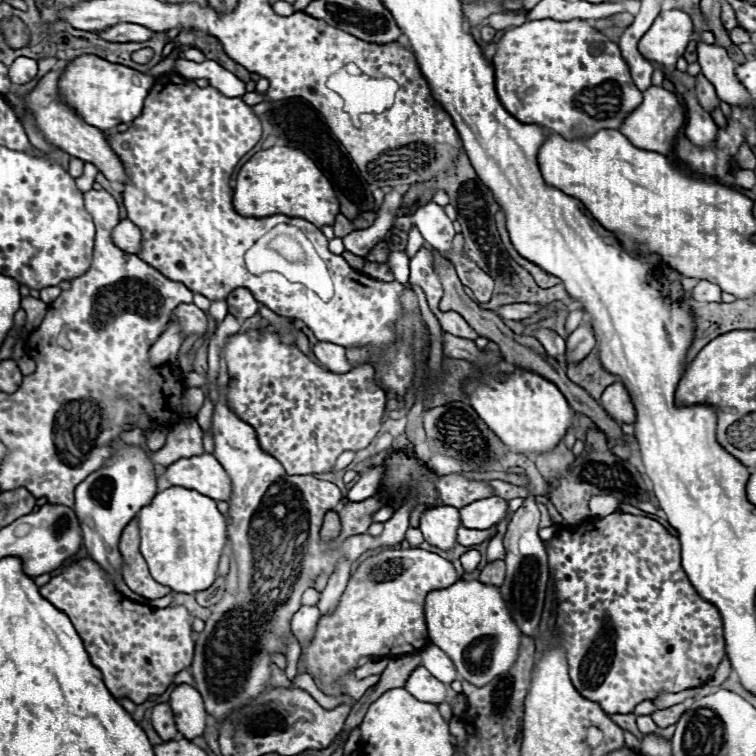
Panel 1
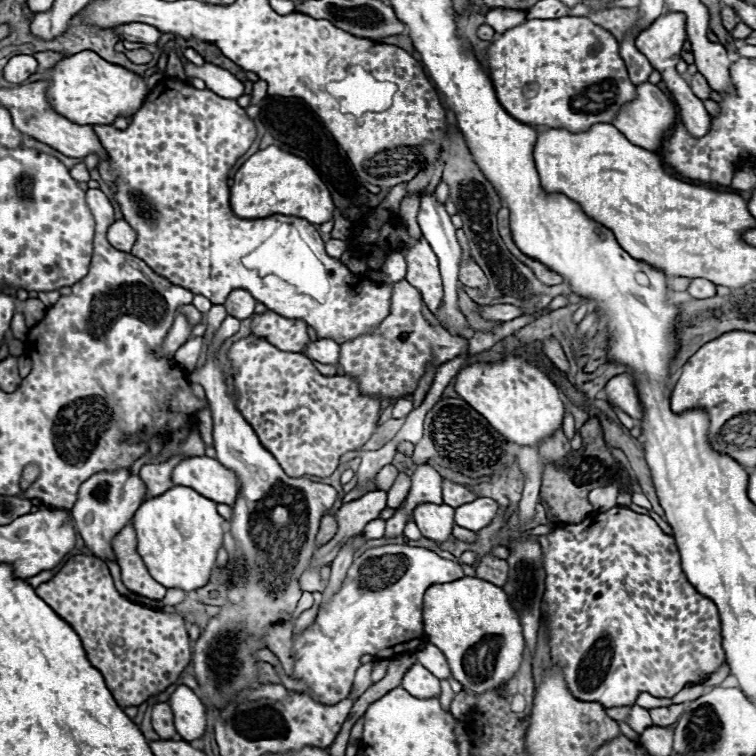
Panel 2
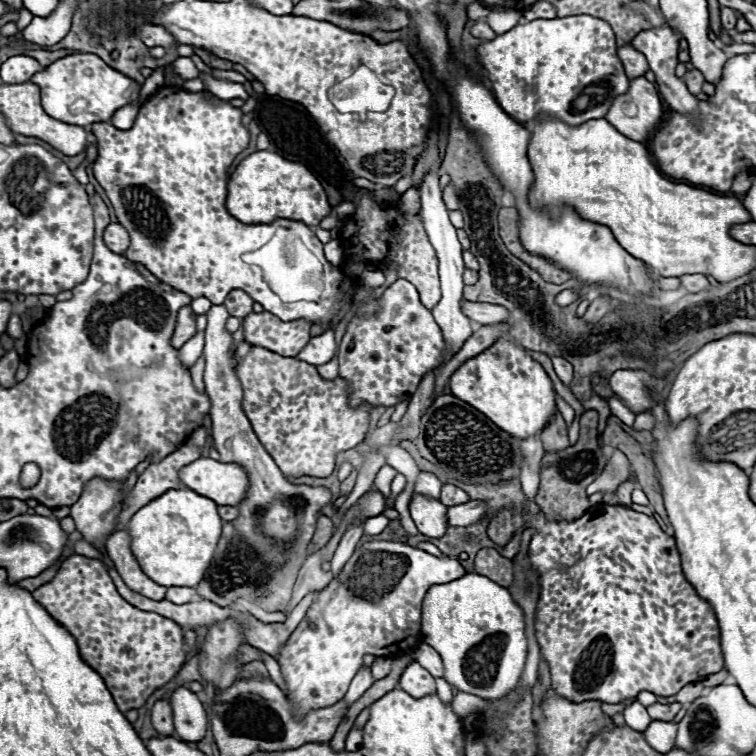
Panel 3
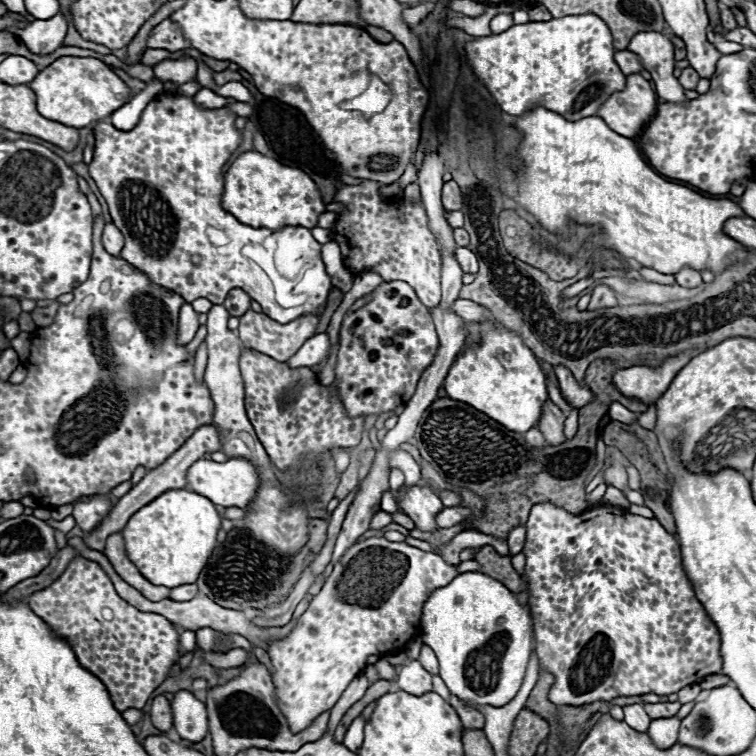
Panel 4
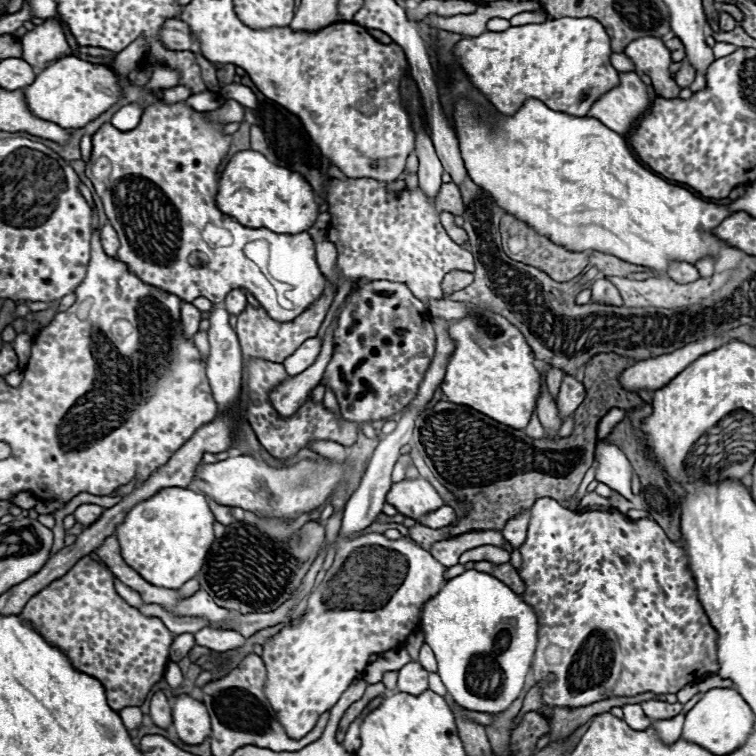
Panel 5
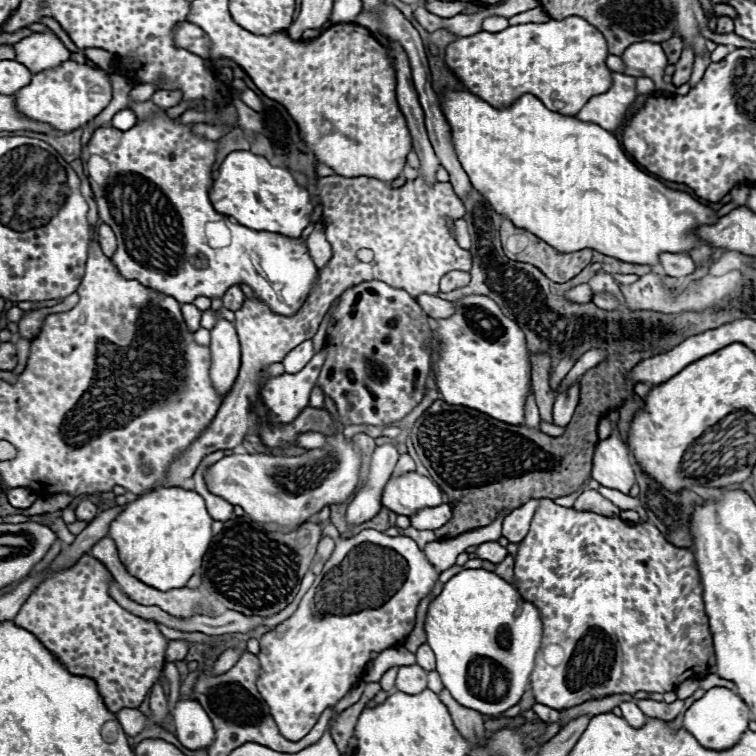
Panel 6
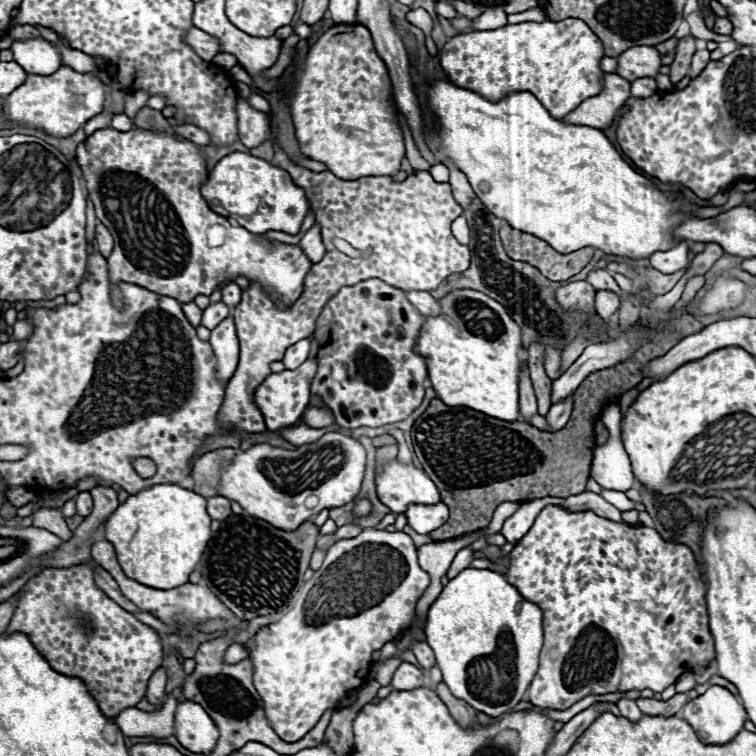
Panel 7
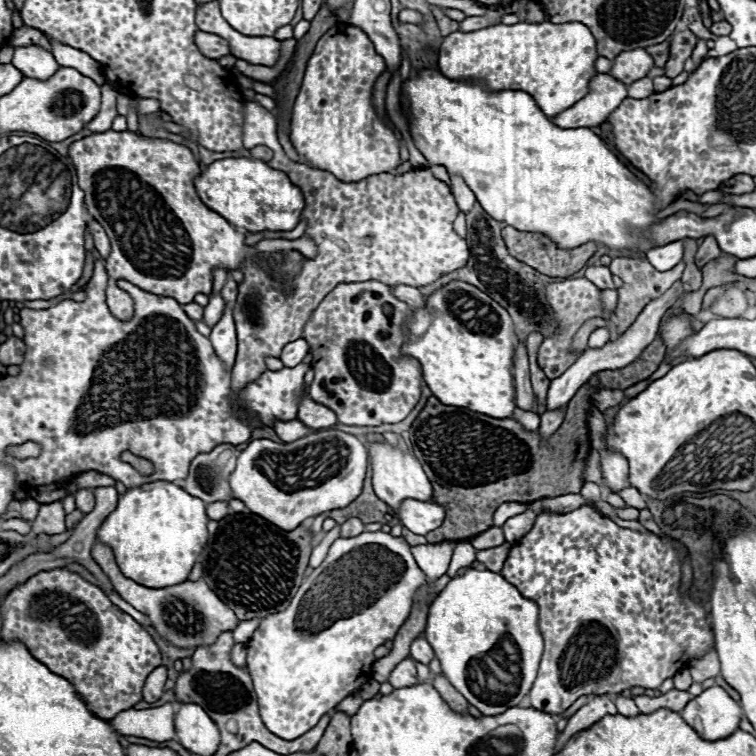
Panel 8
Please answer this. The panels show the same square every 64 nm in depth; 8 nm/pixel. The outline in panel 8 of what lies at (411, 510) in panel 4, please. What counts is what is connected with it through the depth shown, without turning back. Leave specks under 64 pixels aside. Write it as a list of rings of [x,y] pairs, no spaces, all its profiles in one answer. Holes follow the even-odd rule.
[[[386,442],[372,444],[370,454],[372,454],[372,484],[376,490],[376,496],[382,502],[386,502],[394,512],[398,512],[402,500],[406,500],[406,498],[426,500],[426,502],[432,500],[432,494],[434,494],[432,484],[412,454],[404,454],[404,452],[400,452],[398,446],[390,446]]]

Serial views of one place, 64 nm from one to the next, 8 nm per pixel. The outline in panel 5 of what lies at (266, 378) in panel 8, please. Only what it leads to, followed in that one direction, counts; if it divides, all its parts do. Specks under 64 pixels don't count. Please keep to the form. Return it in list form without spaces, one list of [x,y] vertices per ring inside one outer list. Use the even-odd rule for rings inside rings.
[[[328,334],[324,338],[322,354],[316,358],[316,362],[302,374],[290,376],[286,382],[282,382],[278,388],[272,390],[270,400],[280,416],[292,416],[306,402],[308,394],[320,384],[330,358],[332,358],[332,336]]]

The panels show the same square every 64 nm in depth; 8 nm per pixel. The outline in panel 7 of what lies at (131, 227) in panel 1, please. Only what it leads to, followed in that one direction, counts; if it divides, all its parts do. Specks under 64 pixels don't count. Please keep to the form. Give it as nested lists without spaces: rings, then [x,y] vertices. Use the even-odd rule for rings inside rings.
[[[104,224],[96,226],[96,244],[98,244],[100,254],[104,258],[108,258],[110,252],[112,252],[112,248],[114,248],[114,240],[112,240],[112,236],[110,236],[110,232],[108,232],[108,228]]]

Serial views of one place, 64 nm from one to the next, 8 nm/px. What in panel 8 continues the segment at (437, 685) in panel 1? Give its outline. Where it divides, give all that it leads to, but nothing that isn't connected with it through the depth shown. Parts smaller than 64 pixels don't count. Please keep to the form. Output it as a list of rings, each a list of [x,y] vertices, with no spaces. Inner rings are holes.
[[[406,658],[402,660],[390,674],[390,680],[388,680],[394,688],[408,688],[408,686],[414,686],[418,684],[418,678],[416,678],[416,662],[412,658]]]

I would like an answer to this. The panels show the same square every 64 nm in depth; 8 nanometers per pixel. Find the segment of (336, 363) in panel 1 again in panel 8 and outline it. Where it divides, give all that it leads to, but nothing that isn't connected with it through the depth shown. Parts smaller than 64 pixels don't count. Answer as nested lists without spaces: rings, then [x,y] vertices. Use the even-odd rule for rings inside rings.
[[[300,338],[300,340],[294,340],[294,342],[284,346],[280,360],[284,362],[286,368],[294,368],[304,360],[306,354],[308,354],[308,344],[306,344],[304,338]]]

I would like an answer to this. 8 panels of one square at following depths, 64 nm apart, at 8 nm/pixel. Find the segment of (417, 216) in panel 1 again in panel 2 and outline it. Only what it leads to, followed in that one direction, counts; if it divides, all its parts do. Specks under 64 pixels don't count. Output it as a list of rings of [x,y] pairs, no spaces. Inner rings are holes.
[[[422,196],[422,204],[420,204],[420,212],[418,212],[418,224],[422,228],[424,238],[428,240],[428,244],[432,246],[432,250],[436,252],[438,260],[440,260],[440,274],[442,274],[442,284],[444,284],[444,300],[442,300],[442,308],[438,310],[438,320],[446,320],[450,324],[450,334],[460,336],[460,328],[468,326],[468,320],[464,318],[464,314],[458,310],[456,302],[458,302],[458,264],[460,264],[460,246],[456,242],[456,228],[452,226],[452,220],[448,216],[448,212],[444,210],[444,206],[436,200],[436,196]]]

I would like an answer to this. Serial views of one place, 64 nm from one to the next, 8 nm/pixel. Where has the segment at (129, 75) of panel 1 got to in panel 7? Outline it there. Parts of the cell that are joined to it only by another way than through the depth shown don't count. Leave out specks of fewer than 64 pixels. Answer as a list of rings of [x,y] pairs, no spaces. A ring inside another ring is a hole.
[[[62,66],[50,76],[28,76],[28,80],[6,96],[4,112],[6,118],[16,124],[34,126],[50,136],[66,138],[82,128],[90,118],[104,110],[106,84],[94,74],[80,74],[70,66]]]

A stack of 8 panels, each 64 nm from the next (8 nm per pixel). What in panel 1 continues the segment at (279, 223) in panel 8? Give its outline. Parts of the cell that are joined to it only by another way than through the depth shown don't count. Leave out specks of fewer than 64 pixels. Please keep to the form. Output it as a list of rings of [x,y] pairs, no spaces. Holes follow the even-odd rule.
[[[288,146],[260,150],[240,168],[234,188],[234,208],[238,214],[254,218],[272,214],[302,218],[318,228],[334,226],[336,216],[340,214],[336,192],[324,172],[302,150]]]

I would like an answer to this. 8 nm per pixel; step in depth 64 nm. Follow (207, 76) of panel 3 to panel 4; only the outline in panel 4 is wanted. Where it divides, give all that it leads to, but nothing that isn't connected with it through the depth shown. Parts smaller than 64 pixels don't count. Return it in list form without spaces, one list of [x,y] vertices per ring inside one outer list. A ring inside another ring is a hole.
[[[228,82],[224,86],[218,86],[216,94],[224,96],[224,98],[234,98],[238,102],[252,102],[252,96],[250,96],[248,88],[242,86],[240,82]]]

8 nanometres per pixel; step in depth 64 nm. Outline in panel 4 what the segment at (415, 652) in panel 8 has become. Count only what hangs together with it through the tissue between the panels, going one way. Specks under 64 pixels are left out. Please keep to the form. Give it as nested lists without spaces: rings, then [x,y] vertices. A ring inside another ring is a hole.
[[[422,646],[422,650],[420,650],[420,658],[418,658],[418,662],[430,672],[430,674],[438,674],[440,672],[440,666],[438,666],[438,658],[434,656],[434,650],[430,648],[430,646]]]

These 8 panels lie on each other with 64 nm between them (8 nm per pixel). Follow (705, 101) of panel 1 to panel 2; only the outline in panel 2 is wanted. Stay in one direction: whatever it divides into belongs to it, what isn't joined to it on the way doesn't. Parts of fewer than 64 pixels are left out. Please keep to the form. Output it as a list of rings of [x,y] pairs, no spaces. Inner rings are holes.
[[[694,74],[694,76],[690,78],[690,88],[694,90],[694,94],[696,94],[700,100],[708,100],[708,98],[710,98],[712,88],[708,86],[708,82],[706,82],[706,78],[704,78],[702,74]]]

